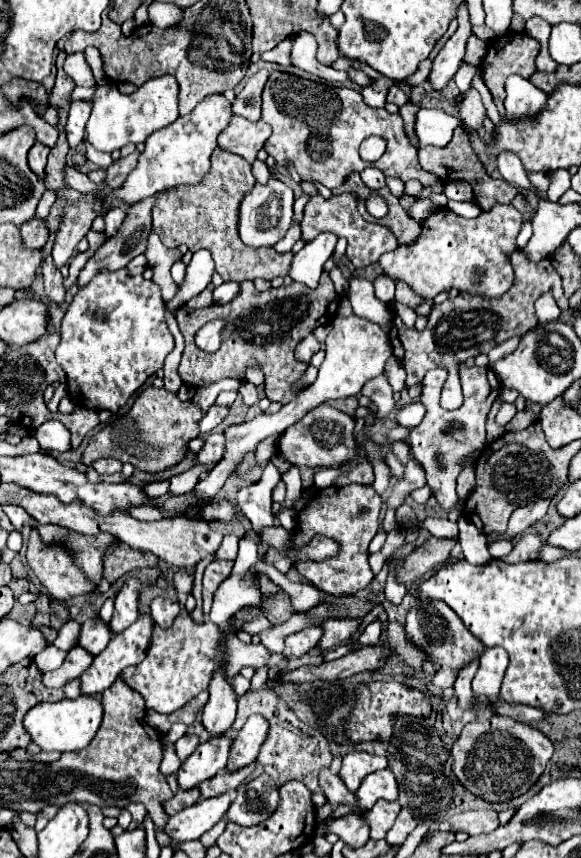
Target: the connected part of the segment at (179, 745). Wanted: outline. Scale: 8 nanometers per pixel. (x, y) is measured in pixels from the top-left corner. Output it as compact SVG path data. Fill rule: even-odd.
M194 734L182 736L182 738L174 744L174 750L176 750L176 756L180 758L180 762L182 762L186 756L190 756L190 754L196 750L196 746L198 746L198 736L194 736Z

